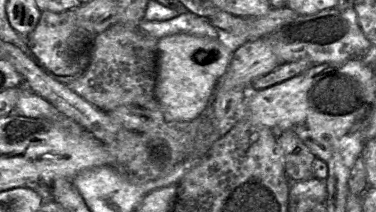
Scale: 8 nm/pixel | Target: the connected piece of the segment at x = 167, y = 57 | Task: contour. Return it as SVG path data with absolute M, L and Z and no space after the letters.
M178 33L158 42L156 97L168 121L190 121L208 108L216 83L225 74L232 51L218 38Z

